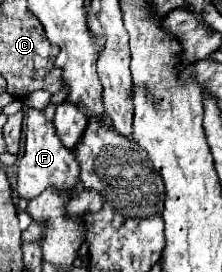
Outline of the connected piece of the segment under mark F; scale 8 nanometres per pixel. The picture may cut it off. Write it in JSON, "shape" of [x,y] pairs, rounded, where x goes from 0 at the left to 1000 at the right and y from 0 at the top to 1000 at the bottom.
{"shape":[[[135,401],[117,408],[117,540],[108,540],[108,577],[81,599],[81,717],[108,732],[153,732],[171,724],[207,688],[252,688],[252,695],[324,695],[351,673],[360,643],[360,607],[333,577],[324,548],[297,548],[252,496],[243,452],[207,438],[198,408]]]}

